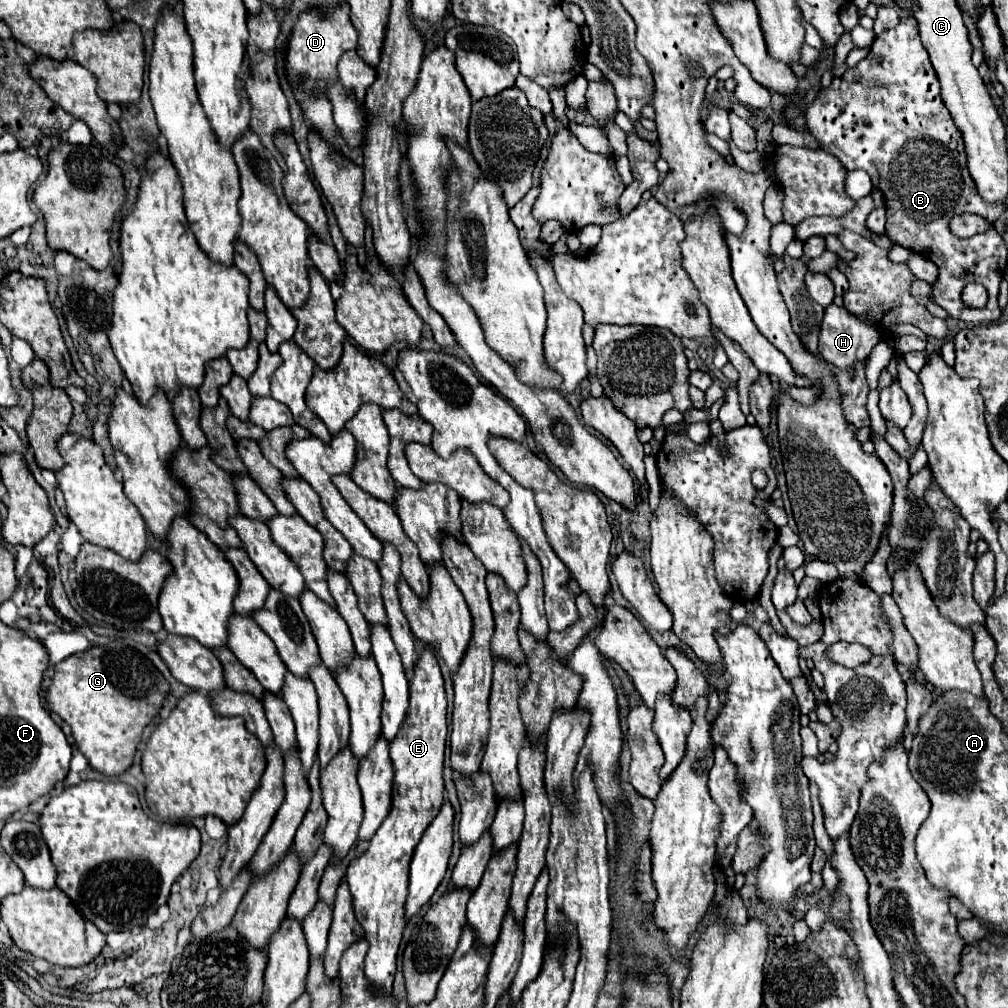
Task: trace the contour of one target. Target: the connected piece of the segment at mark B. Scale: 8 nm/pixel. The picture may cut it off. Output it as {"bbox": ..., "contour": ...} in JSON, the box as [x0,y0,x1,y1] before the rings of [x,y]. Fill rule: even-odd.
{"bbox":[805,16,1007,324],"contour":[[[913,16],[901,18],[901,22],[879,34],[873,42],[873,48],[867,58],[863,58],[855,68],[847,70],[841,78],[833,80],[831,88],[821,90],[817,98],[809,104],[805,112],[807,128],[817,138],[821,148],[833,154],[847,170],[863,168],[877,190],[883,192],[887,208],[887,236],[921,256],[927,256],[939,268],[939,280],[935,280],[931,300],[947,310],[949,318],[983,324],[995,322],[1001,318],[1001,308],[997,302],[999,284],[1003,280],[1003,270],[1007,266],[1007,246],[995,228],[975,234],[971,238],[957,238],[949,230],[949,220],[955,214],[979,214],[987,222],[995,222],[1001,212],[1007,208],[1003,204],[987,204],[975,188],[975,182],[967,170],[967,158],[963,148],[963,138],[957,126],[953,124],[947,108],[943,106],[939,80],[929,62],[929,54],[921,44],[917,22]],[[969,282],[983,284],[987,288],[989,300],[985,308],[969,308],[961,300],[961,292]]]}

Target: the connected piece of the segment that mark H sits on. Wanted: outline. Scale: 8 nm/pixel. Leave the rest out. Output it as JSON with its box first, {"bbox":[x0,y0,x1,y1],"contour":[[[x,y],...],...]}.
{"bbox":[819,304,881,370],"contour":[[[835,304],[825,308],[825,318],[819,332],[819,354],[825,362],[837,366],[839,370],[853,370],[855,362],[863,362],[879,340],[881,340],[881,334],[869,328],[869,324],[863,324],[859,316],[851,316],[847,308],[839,308]]]}

